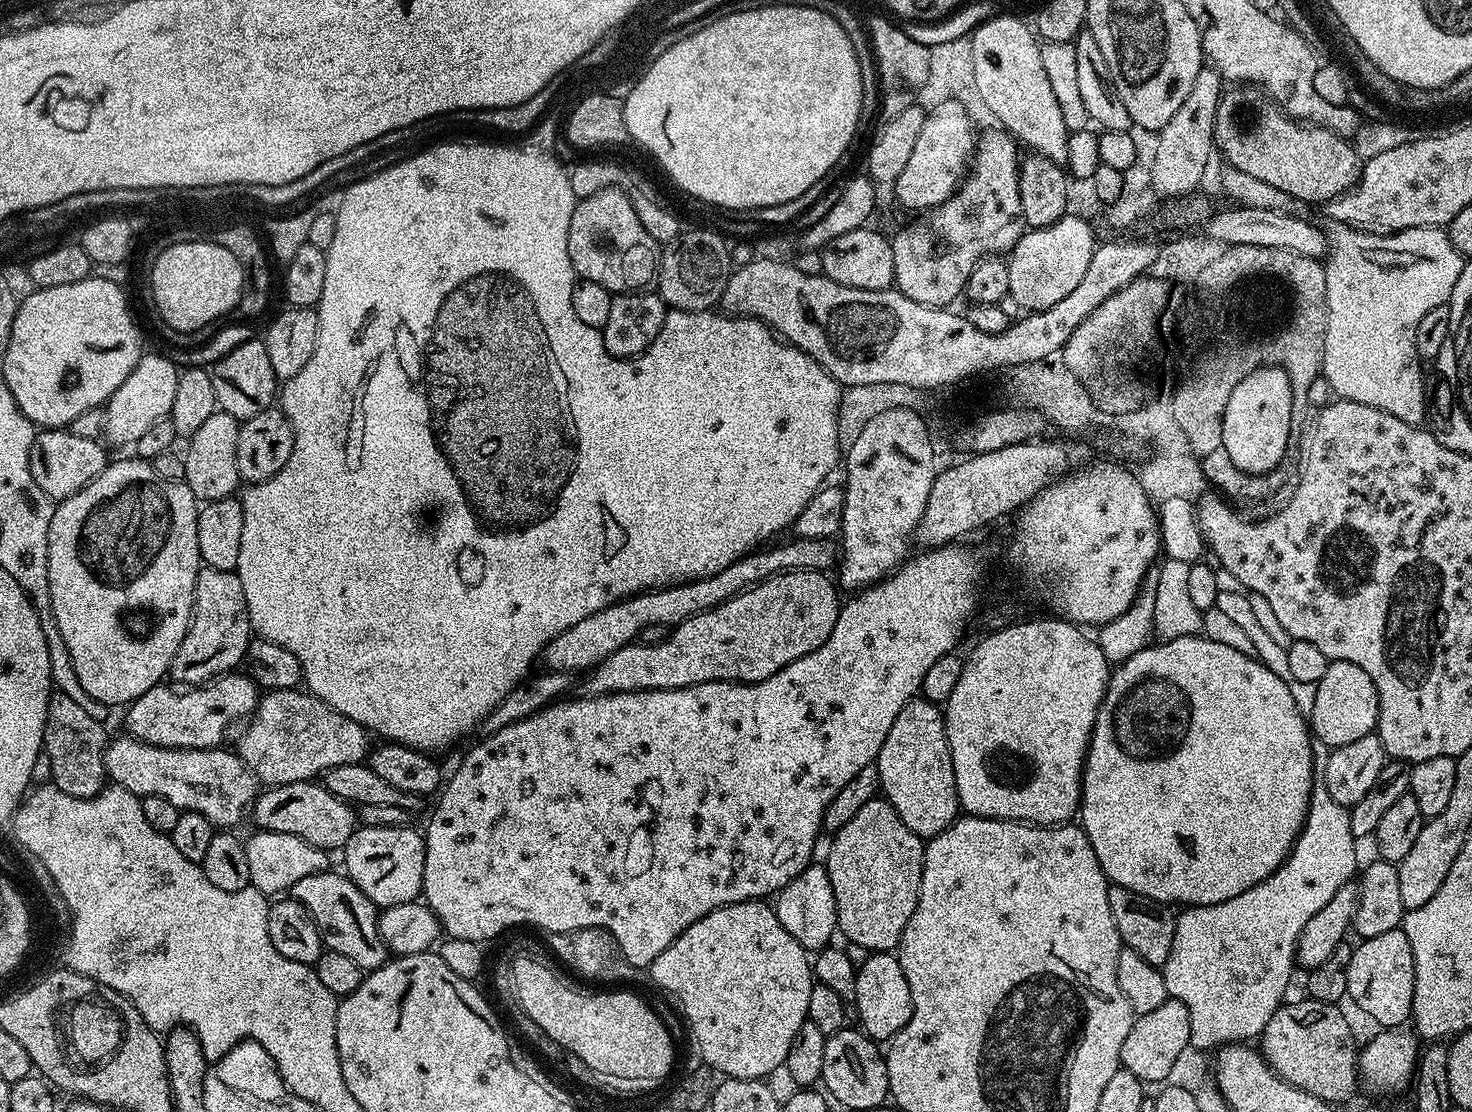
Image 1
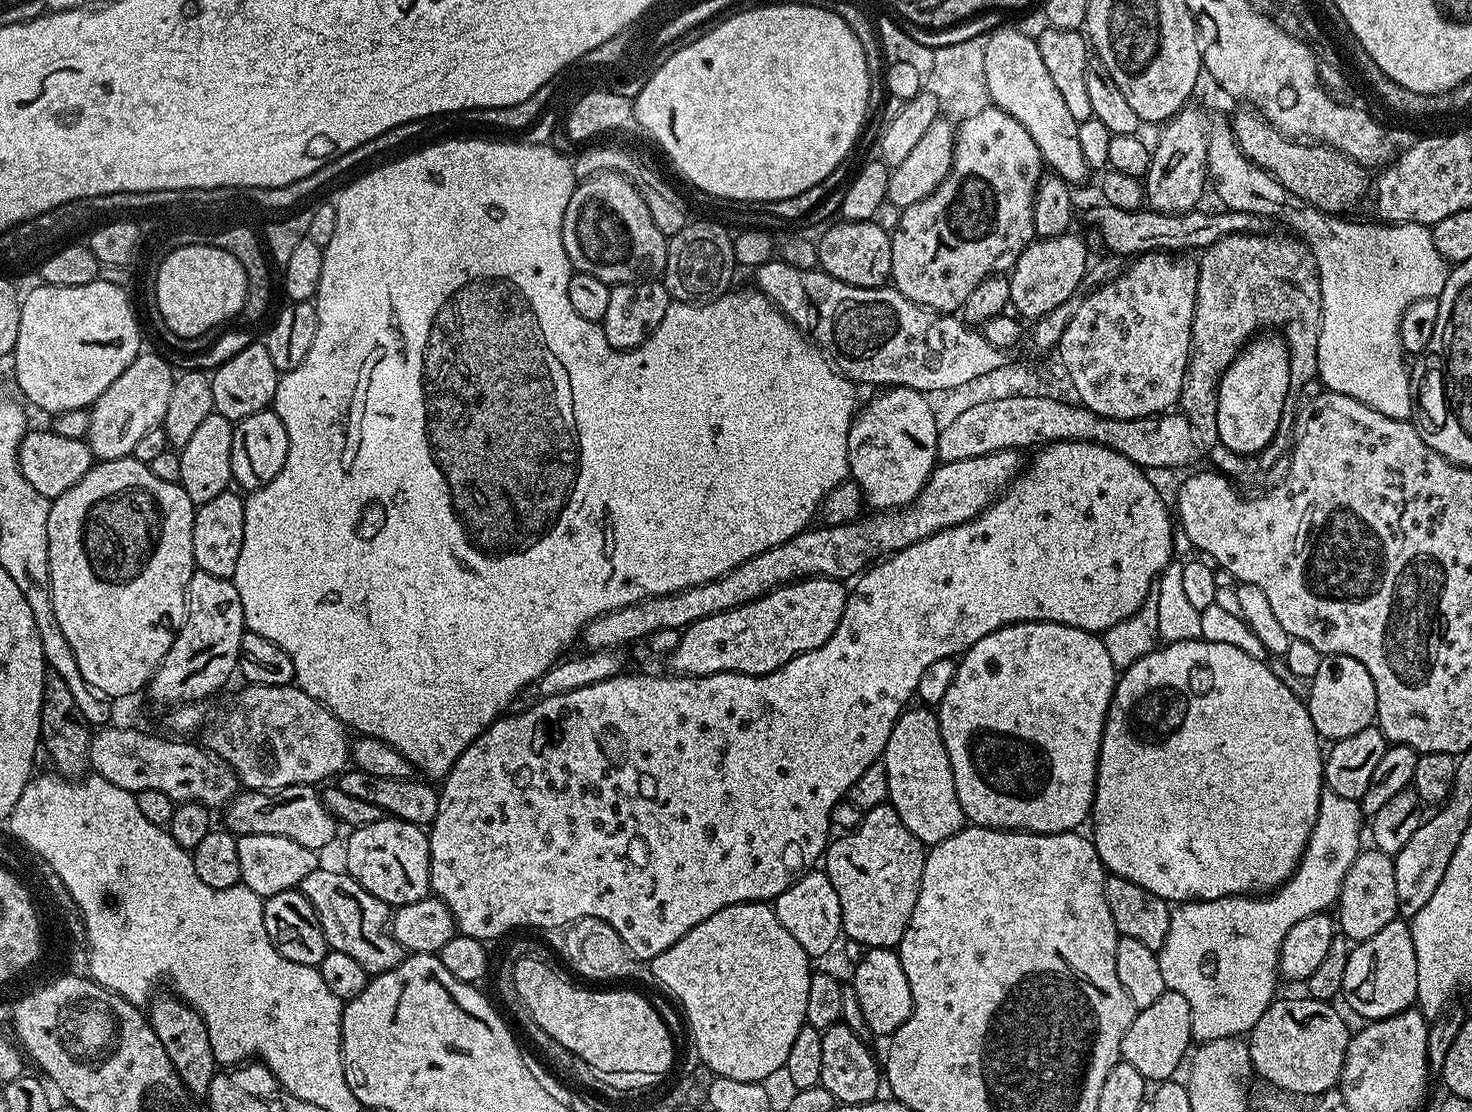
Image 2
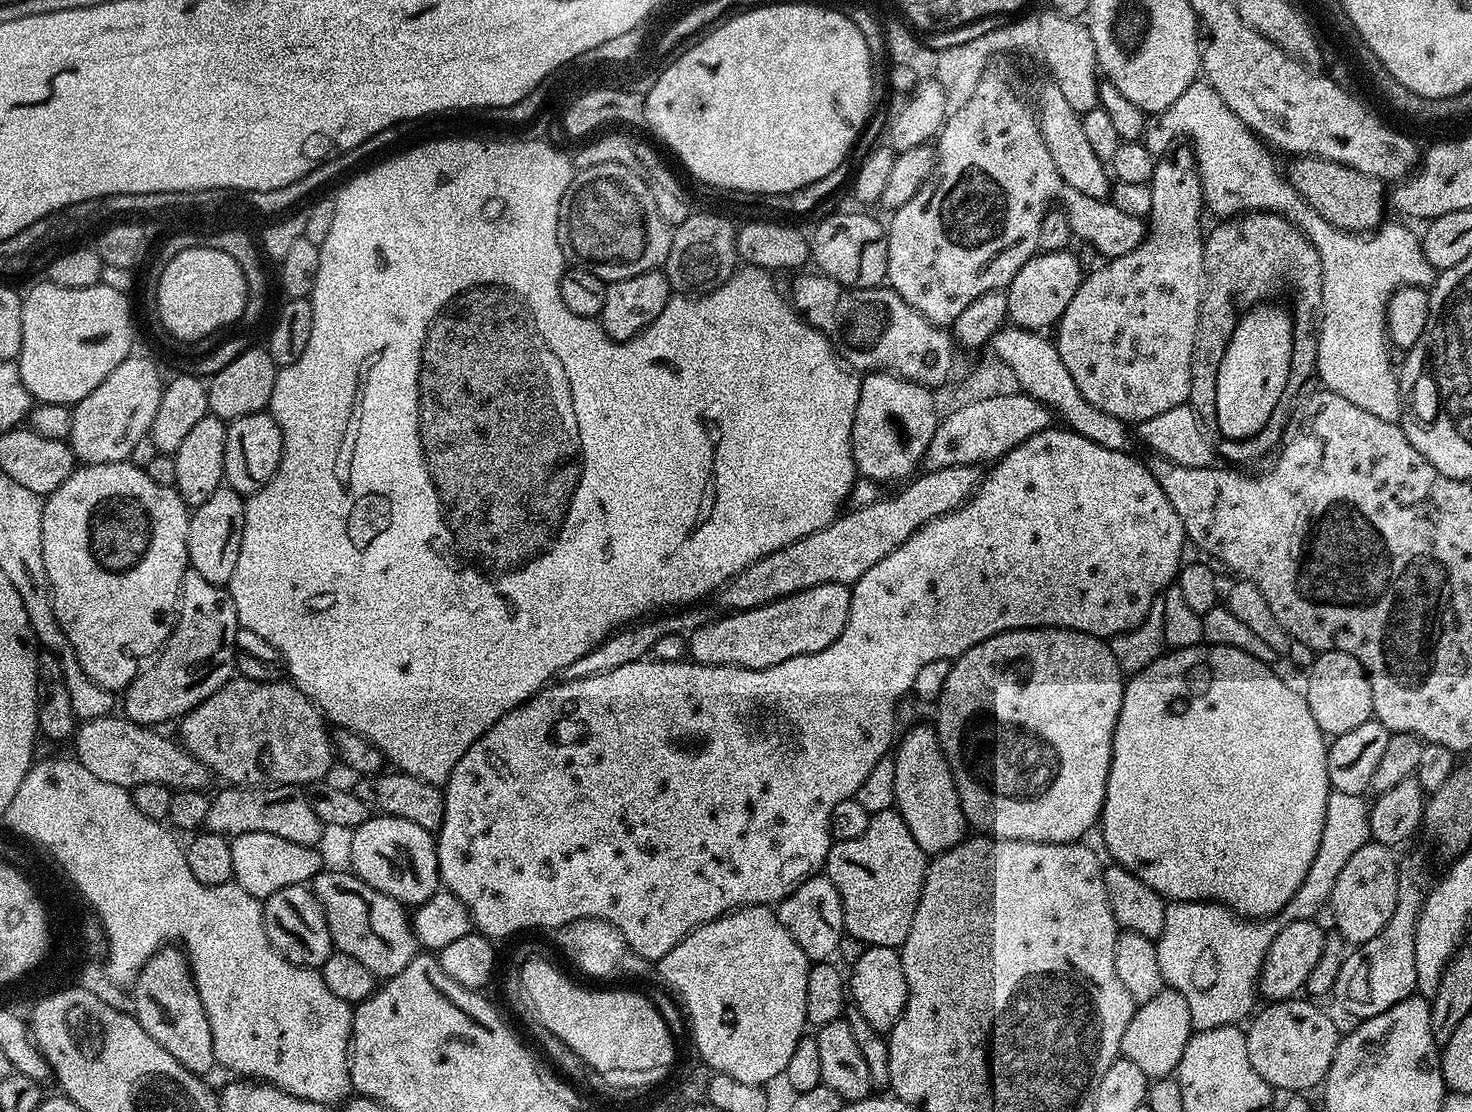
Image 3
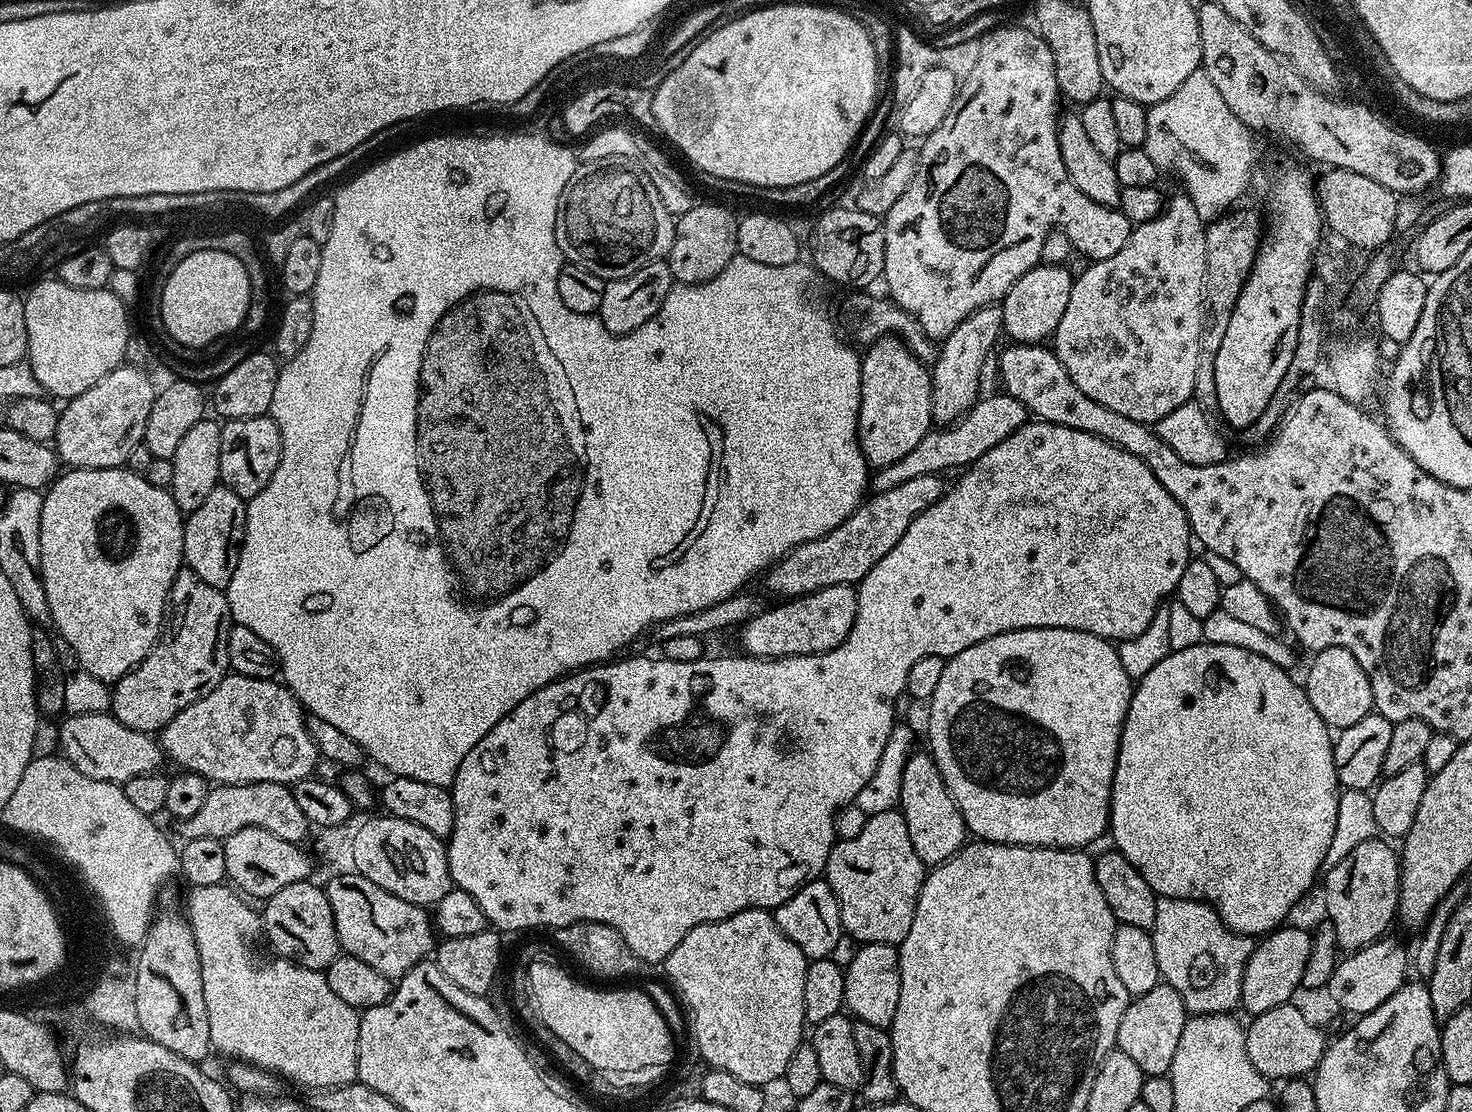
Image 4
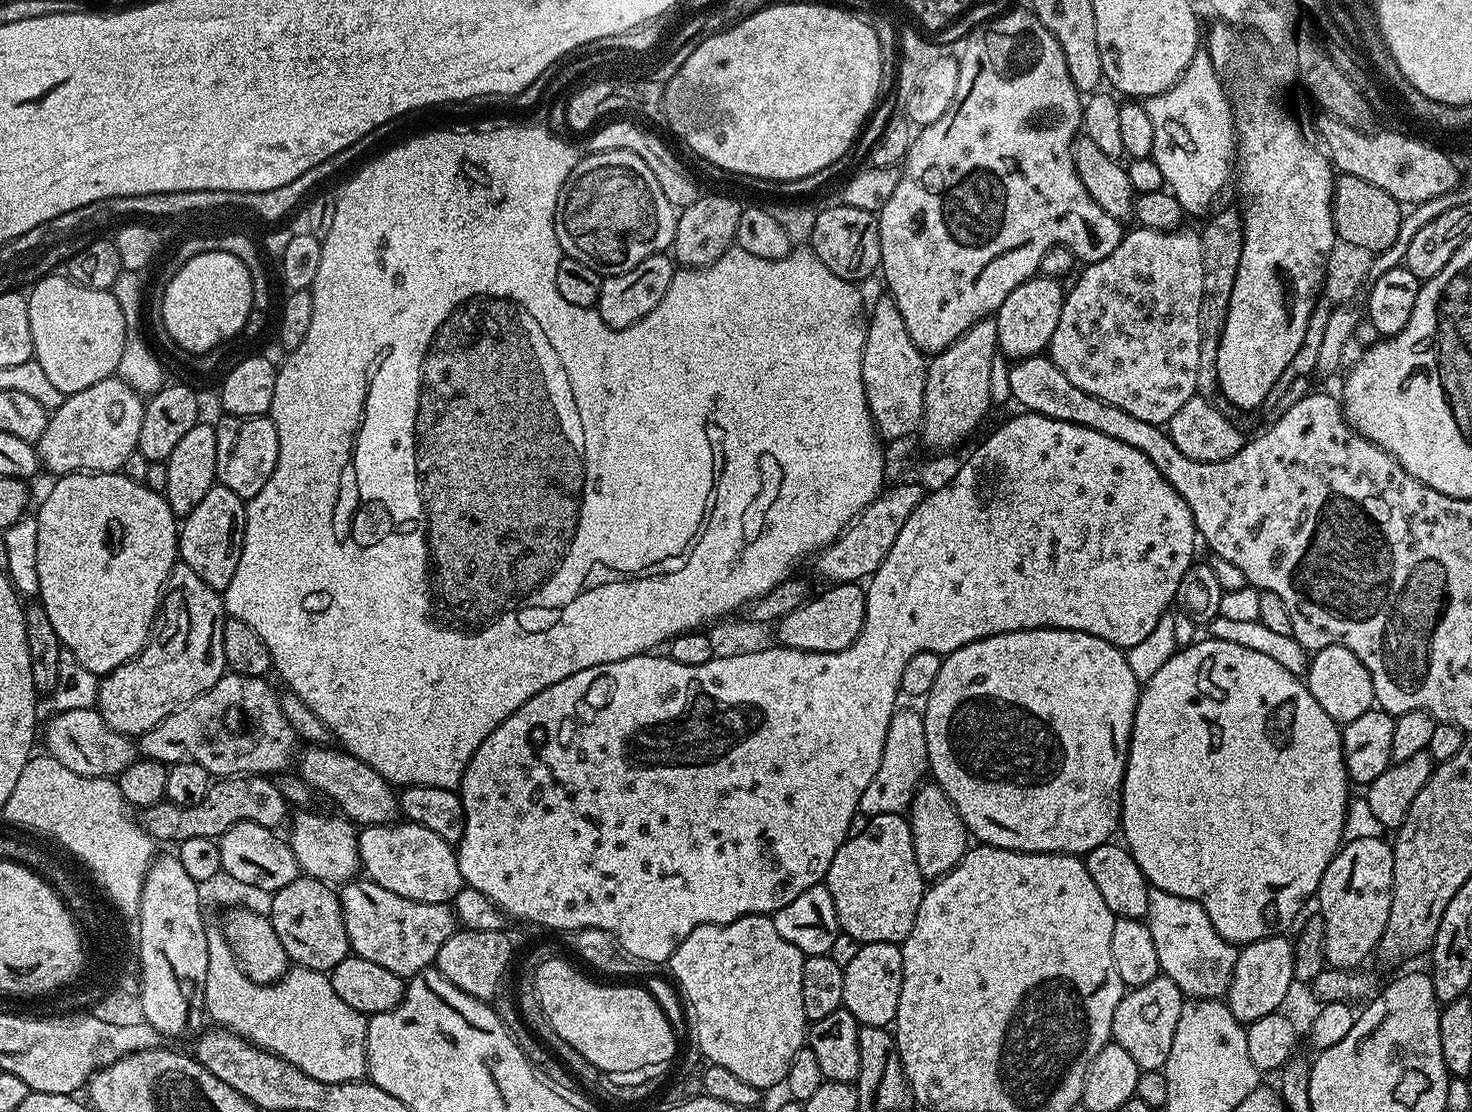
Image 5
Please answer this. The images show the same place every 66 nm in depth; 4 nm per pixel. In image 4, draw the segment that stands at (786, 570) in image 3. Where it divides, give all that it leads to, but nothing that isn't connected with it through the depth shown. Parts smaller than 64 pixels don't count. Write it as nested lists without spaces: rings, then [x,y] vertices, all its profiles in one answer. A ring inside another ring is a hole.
[[[936,474],[910,478],[910,482],[894,486],[894,490],[886,490],[877,496],[869,495],[859,508],[852,511],[850,518],[842,522],[842,526],[830,530],[830,534],[822,538],[790,549],[777,564],[763,573],[762,581],[776,598],[805,596],[835,584],[859,585],[864,576],[870,574],[870,570],[874,570],[874,566],[878,566],[894,546],[898,546],[898,538],[910,530],[910,522],[944,496],[946,484],[940,480],[943,479]]]

